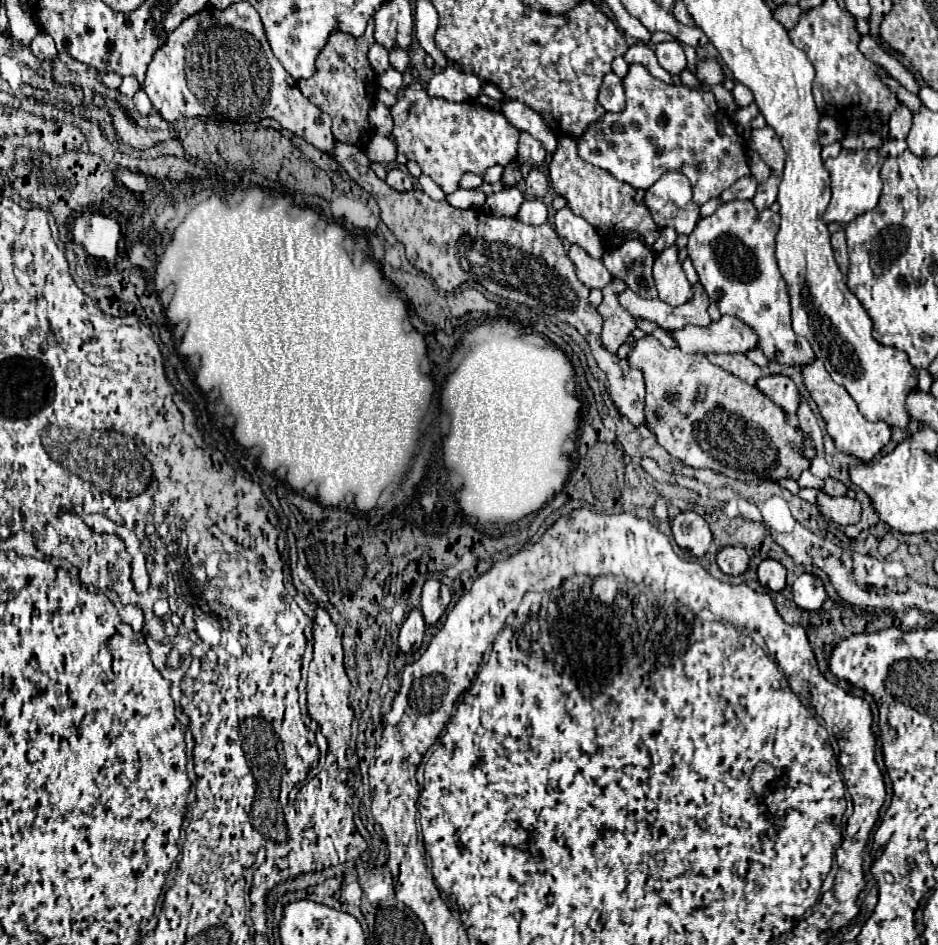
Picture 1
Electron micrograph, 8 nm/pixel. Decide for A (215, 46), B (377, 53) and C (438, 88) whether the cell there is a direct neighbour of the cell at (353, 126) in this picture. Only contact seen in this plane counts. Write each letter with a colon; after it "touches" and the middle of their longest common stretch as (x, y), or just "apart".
A: touches (318, 107)
B: touches (369, 61)
C: apart

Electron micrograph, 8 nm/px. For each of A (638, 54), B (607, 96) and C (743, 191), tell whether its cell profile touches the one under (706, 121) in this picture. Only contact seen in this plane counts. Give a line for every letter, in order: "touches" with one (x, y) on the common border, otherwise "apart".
A: touches (652, 74)
B: touches (625, 100)
C: touches (733, 183)

